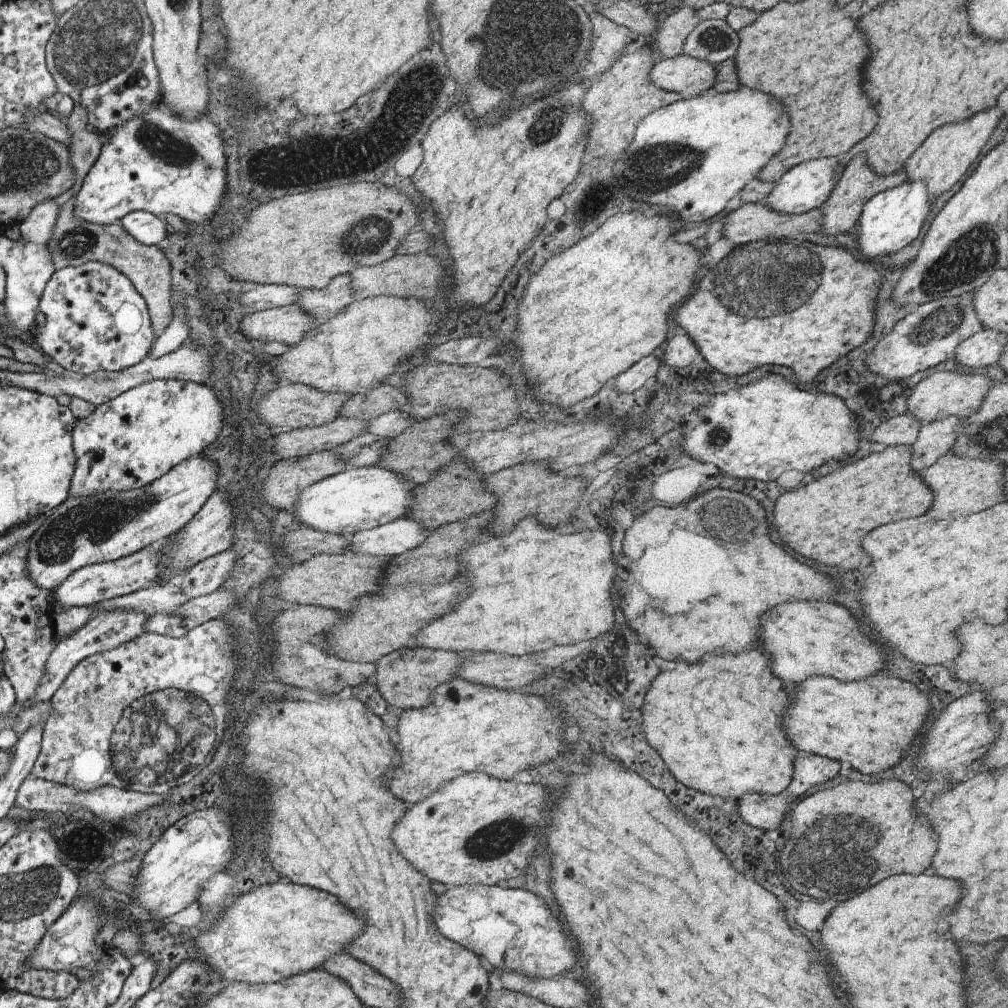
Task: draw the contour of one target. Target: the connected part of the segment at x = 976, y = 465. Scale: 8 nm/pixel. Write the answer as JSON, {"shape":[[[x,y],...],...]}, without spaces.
{"shape":[[[952,453],[942,456],[933,466],[919,473],[922,482],[928,486],[928,490],[932,490],[934,496],[926,515],[930,520],[954,520],[986,511],[997,503],[1002,503],[1006,500],[1002,482],[1004,468],[1006,465],[1002,462],[982,462],[974,458],[960,458]]]}

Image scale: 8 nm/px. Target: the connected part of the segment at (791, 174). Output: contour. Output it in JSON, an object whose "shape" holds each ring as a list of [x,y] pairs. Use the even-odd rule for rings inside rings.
{"shape":[[[838,157],[810,160],[794,166],[775,183],[774,189],[766,198],[766,206],[770,206],[770,210],[776,210],[778,214],[796,215],[821,208],[839,182],[839,178],[836,178],[836,166]]]}

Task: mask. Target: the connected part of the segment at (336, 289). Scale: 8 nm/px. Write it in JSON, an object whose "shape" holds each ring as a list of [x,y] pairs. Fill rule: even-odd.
{"shape":[[[345,273],[334,278],[325,288],[302,290],[296,304],[308,316],[326,321],[341,314],[354,301],[356,298],[353,286],[350,286],[350,276]]]}

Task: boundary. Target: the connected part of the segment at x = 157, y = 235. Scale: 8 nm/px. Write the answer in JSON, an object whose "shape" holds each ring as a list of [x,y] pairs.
{"shape":[[[132,211],[120,221],[123,228],[144,245],[158,245],[168,237],[165,222],[148,211]]]}

